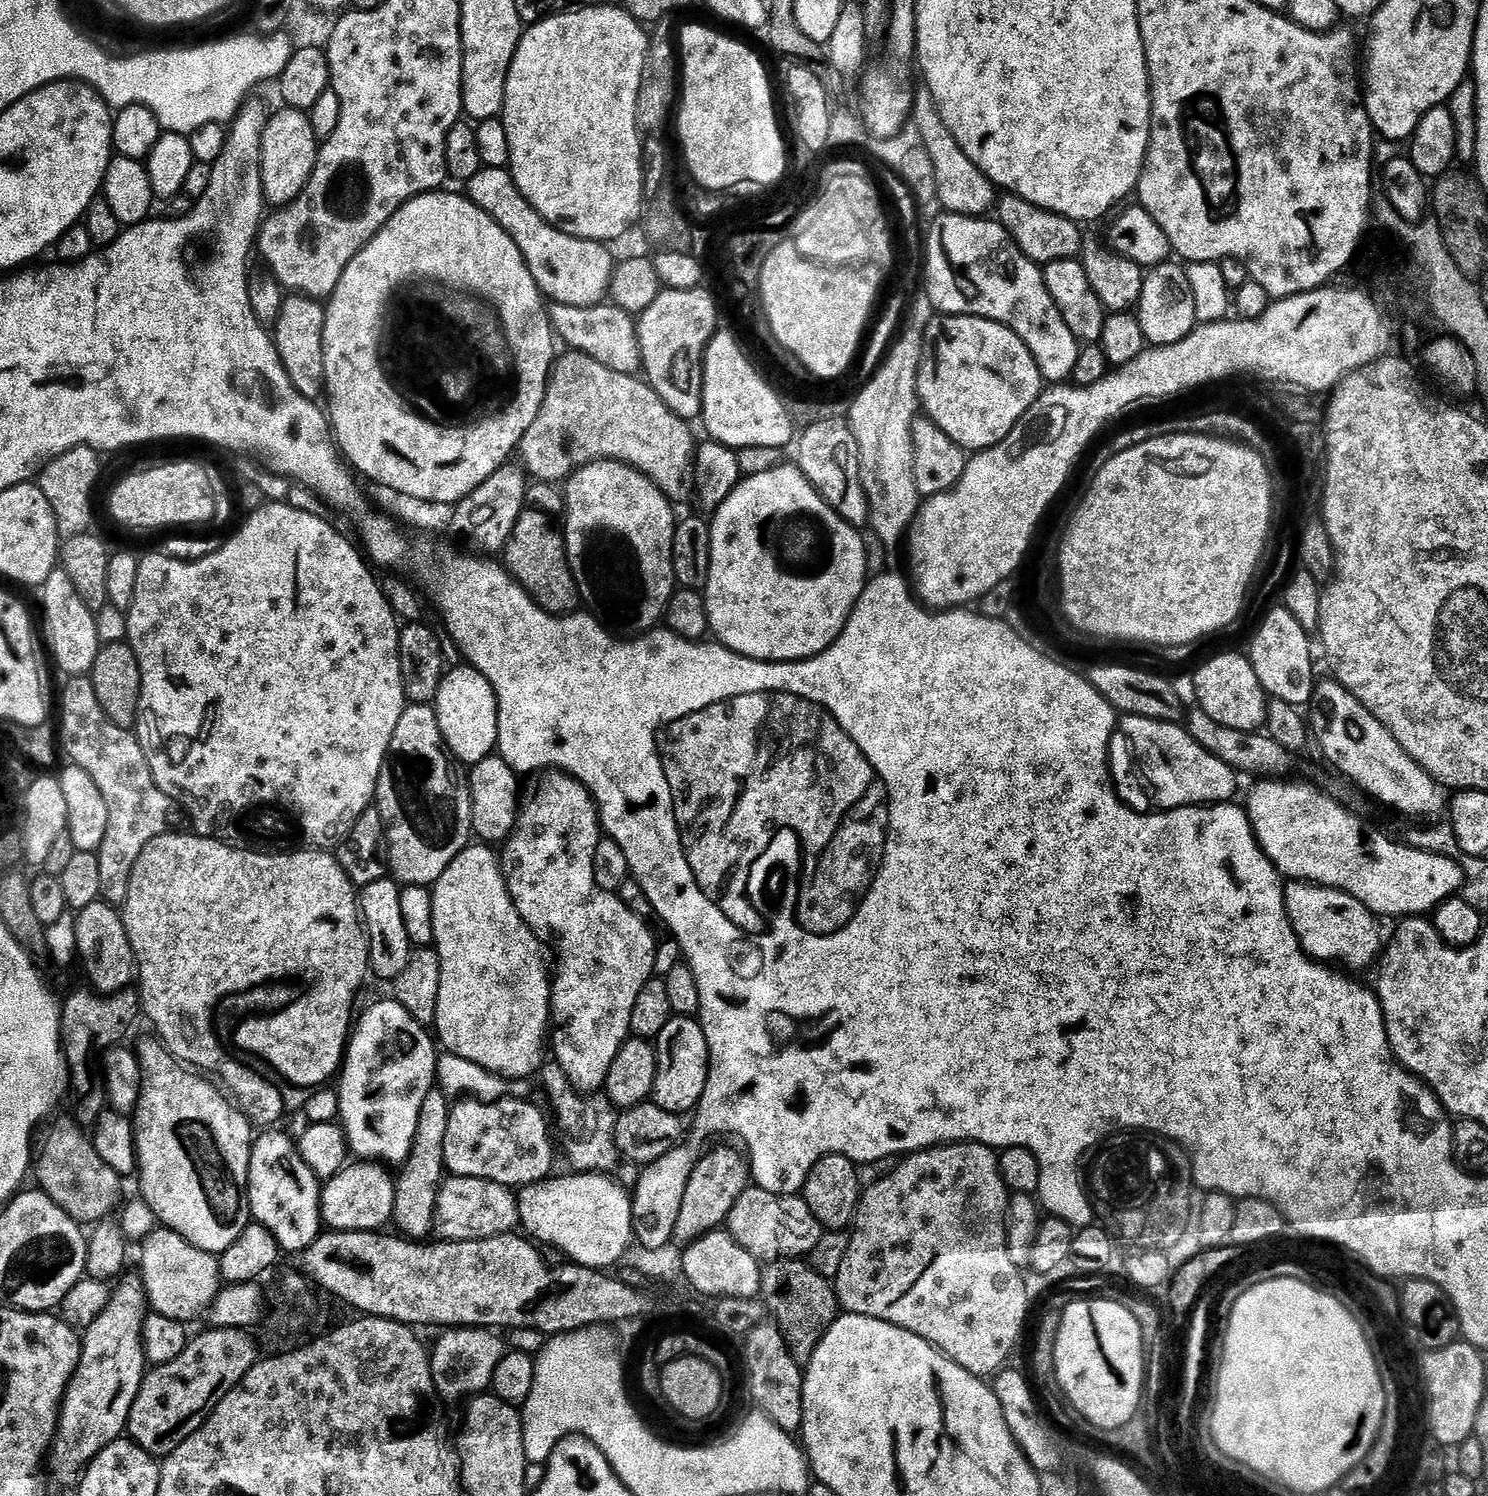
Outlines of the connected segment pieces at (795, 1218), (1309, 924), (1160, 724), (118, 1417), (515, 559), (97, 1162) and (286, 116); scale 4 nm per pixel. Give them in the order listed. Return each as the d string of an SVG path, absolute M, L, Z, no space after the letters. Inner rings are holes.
M750 1186L734 1202L726 1221L726 1230L758 1262L764 1260L792 1260L795 1256L807 1257L818 1246L822 1227L818 1218L810 1212L810 1207L799 1196L785 1199L766 1190Z
M1288 882L1284 885L1284 905L1300 948L1313 960L1324 966L1341 964L1352 972L1360 972L1377 963L1382 952L1382 936L1380 940L1380 928L1376 925L1379 923L1371 910L1358 902L1358 898L1337 888Z
M1124 716L1118 730L1130 742L1136 779L1158 810L1227 804L1236 792L1238 773L1222 758L1214 758L1189 734L1187 727L1145 716Z
M139 1283L124 1284L112 1293L102 1314L83 1333L80 1361L64 1392L55 1435L46 1456L48 1468L60 1480L79 1477L107 1444L121 1439L128 1426L134 1398L146 1375L140 1339L146 1315L146 1297Z
M532 506L525 507L514 526L514 534L506 542L502 553L502 564L509 576L528 593L543 612L563 616L577 611L578 585L566 554L564 533L552 525L552 520L544 512Z
M75 1122L58 1125L45 1138L44 1145L41 1148L39 1145L38 1155L34 1160L34 1180L35 1176L37 1182L40 1183L37 1184L39 1191L46 1193L58 1206L62 1206L62 1210L66 1210L66 1214L70 1214L70 1218L74 1218L76 1223L81 1226L91 1226L111 1217L108 1215L111 1214L112 1207L114 1207L114 1212L117 1205L121 1203L120 1184L122 1184L122 1177L114 1170L110 1170L110 1166L106 1166L106 1162L102 1162L98 1150L92 1145L89 1133L85 1129L79 1128Z
M281 107L281 112L273 111L268 117L268 124L262 134L262 150L260 151L260 177L265 201L272 206L293 204L302 194L306 182L310 182L310 174L316 165L318 141L314 134L314 126L310 126L308 112L300 112L297 108Z

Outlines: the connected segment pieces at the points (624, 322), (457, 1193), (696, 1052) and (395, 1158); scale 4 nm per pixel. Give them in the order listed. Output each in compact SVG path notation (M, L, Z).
M601 302L595 308L575 308L574 306L566 306L565 304L549 303L547 309L553 333L563 343L565 340L568 343L567 347L569 349L586 353L590 358L602 362L602 366L610 366L610 370L618 370L618 374L630 374L634 376L641 371L640 345L636 339L637 321L629 316L627 312L623 312L621 308L617 308L615 304Z
M465 1176L445 1179L437 1194L435 1235L441 1241L446 1241L481 1240L511 1233L520 1223L517 1199L517 1193L513 1189L489 1180Z
M673 1015L662 1032L654 1039L656 1049L656 1077L651 1099L662 1110L685 1114L699 1105L702 1090L706 1090L708 1077L708 1047L706 1034L699 1019Z
M387 999L380 1000L373 1008L365 1010L360 1025L358 1023L355 1025L347 1041L342 1071L338 1076L338 1081L340 1080L338 1120L344 1129L349 1153L353 1157L364 1162L379 1162L384 1166L392 1166L390 1164L401 1166L407 1162L411 1152L422 1102L425 1101L427 1092L436 1084L438 1048L429 1029L414 1022L414 1018L410 1018L408 1011L396 1003L395 999Z

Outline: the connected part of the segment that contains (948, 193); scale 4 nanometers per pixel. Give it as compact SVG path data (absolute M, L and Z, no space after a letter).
M923 86L915 89L912 98L911 123L916 123L916 132L920 135L919 147L924 148L934 164L934 175L937 179L937 198L944 212L953 212L959 216L987 217L996 207L998 189L995 184L966 158L966 154L958 146L954 134L946 130L946 122L942 122L942 114L938 114L938 106L934 106L934 98L930 90Z

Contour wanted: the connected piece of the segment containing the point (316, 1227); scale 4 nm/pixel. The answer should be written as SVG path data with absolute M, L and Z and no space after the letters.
M264 1130L252 1141L246 1203L251 1219L273 1234L283 1253L302 1254L322 1230L321 1181L302 1162L298 1144L281 1130Z

